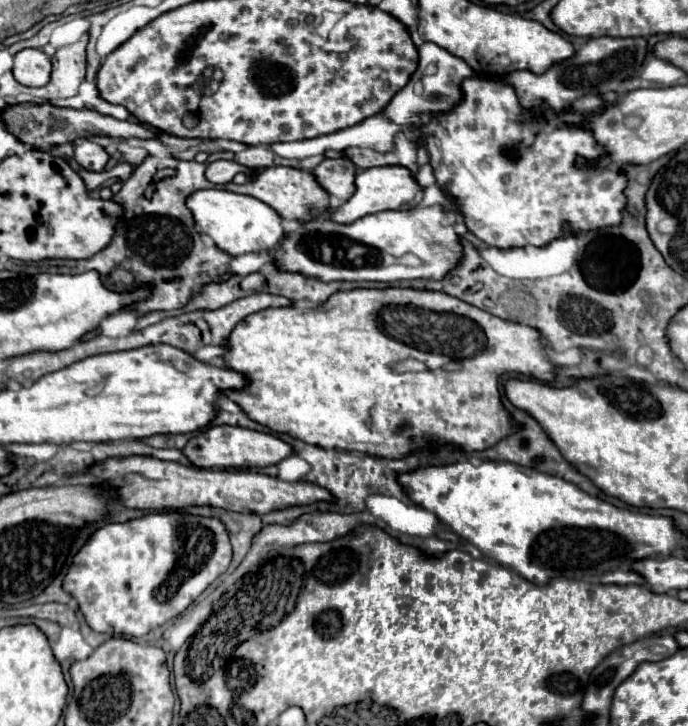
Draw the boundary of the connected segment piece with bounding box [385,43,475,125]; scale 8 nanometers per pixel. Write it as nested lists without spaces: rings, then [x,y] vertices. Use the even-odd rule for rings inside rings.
[[[425,43],[419,49],[419,67],[417,67],[417,71],[411,75],[409,83],[391,99],[385,113],[397,125],[413,125],[413,123],[419,123],[421,113],[435,113],[435,111],[451,109],[461,99],[459,83],[465,77],[471,77],[471,75],[475,75],[475,71],[469,69],[469,65],[465,61],[461,61],[459,57],[453,57],[449,51],[445,51],[445,49],[441,49],[433,43]],[[431,63],[437,67],[437,71],[433,75],[427,75],[425,69]]]

